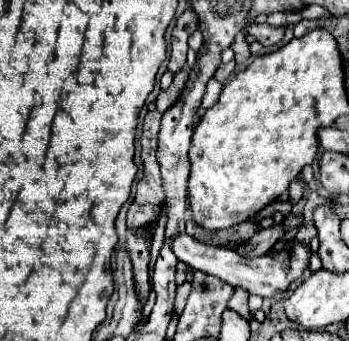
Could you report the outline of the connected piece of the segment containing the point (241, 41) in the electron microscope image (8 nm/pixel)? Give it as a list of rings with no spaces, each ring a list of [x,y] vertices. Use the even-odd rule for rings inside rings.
[[[245,32],[235,36],[235,42],[231,44],[231,48],[235,50],[235,62],[237,62],[237,64],[245,64],[245,62],[251,58],[251,52],[249,52],[249,44],[245,42]]]

